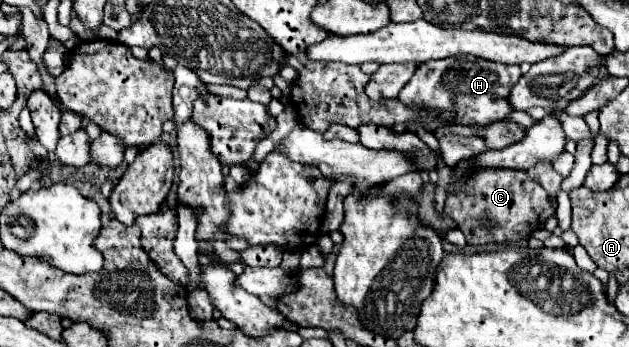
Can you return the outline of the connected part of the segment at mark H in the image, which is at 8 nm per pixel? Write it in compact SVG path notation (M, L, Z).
M474 56L432 60L416 68L416 76L412 76L412 80L408 80L408 84L400 90L398 100L406 104L408 108L420 106L434 112L452 112L456 114L452 118L452 122L456 124L486 126L506 118L506 114L510 112L506 98L520 76L522 76L520 66L504 66L504 64L480 60Z

